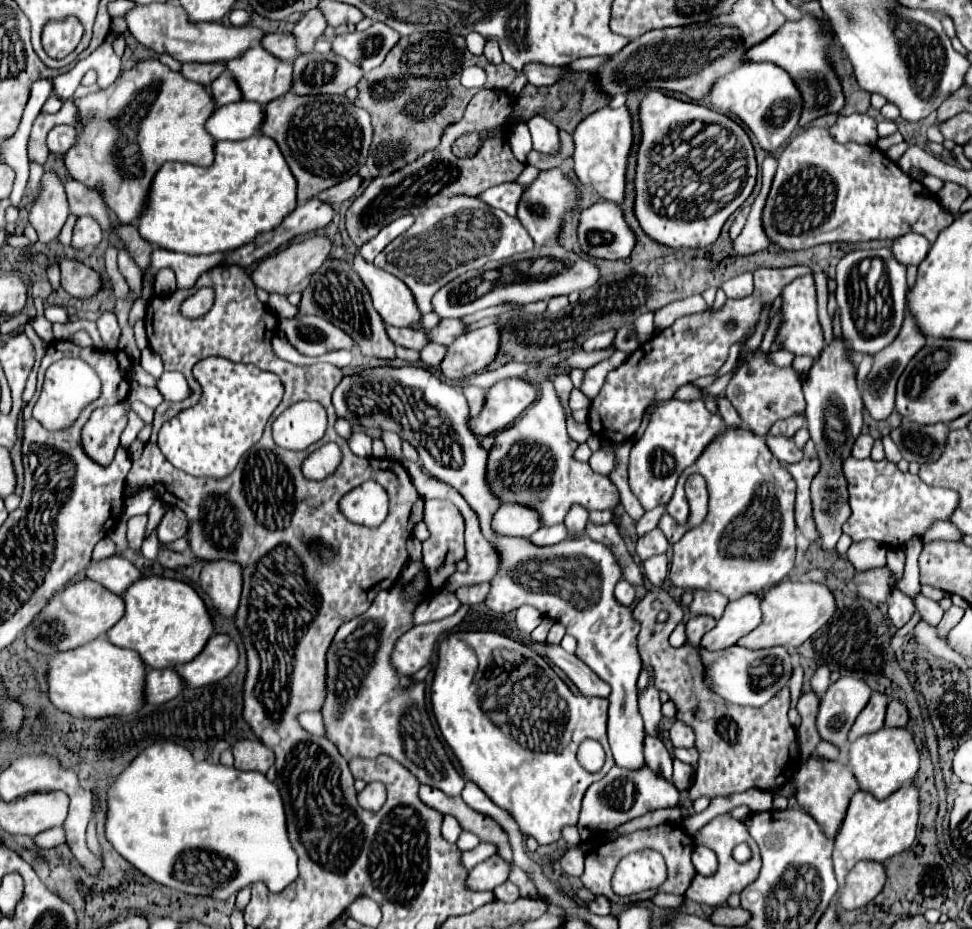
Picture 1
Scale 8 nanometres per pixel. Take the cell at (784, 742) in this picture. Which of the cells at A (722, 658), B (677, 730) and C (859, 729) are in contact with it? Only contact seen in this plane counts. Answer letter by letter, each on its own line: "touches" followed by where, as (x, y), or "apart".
A: touches (722, 696)
B: touches (689, 726)
C: apart

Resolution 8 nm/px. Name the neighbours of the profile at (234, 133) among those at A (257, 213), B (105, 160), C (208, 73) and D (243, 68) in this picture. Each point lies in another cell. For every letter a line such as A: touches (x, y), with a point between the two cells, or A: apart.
A: touches (238, 140)
B: touches (205, 127)
C: apart
D: touches (253, 101)

